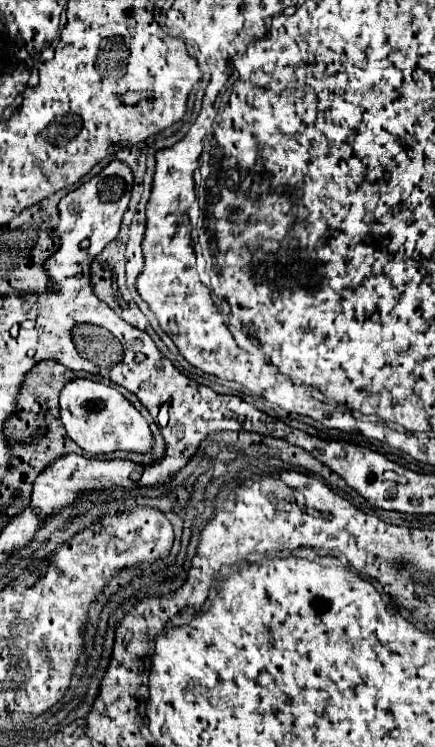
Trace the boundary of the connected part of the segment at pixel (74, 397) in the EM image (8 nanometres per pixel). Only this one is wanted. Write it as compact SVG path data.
M77 377L61 389L59 409L67 435L91 455L111 453L117 449L133 451L147 445L147 421L113 385Z

